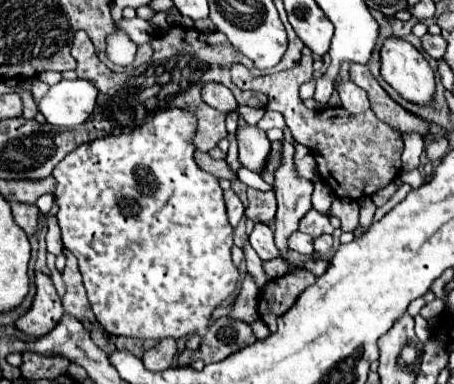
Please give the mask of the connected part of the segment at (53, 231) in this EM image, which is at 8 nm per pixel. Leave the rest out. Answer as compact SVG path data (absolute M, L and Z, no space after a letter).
M56 216L47 218L47 234L46 234L46 249L52 254L60 254L63 250L63 243L61 240L61 230L58 225Z

